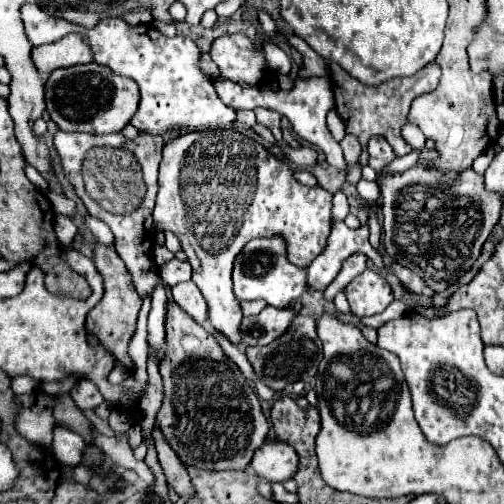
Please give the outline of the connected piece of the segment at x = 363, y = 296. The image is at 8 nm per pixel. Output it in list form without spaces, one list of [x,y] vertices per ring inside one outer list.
[[[363,272],[347,284],[345,296],[355,316],[373,316],[383,312],[393,302],[393,292],[385,278],[377,272]]]

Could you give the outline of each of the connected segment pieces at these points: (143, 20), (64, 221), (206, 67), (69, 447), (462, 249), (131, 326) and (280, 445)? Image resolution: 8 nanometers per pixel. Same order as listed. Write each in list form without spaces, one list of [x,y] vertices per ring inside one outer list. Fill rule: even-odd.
[[[139,8],[128,11],[122,18],[133,26],[137,24],[151,24],[153,22],[151,10],[148,8]]]
[[[61,214],[61,216],[55,218],[55,234],[57,234],[59,244],[61,244],[63,248],[71,248],[73,238],[75,238],[75,234],[77,234],[77,228],[75,228],[75,224],[71,222],[71,218],[67,218],[67,216]]]
[[[201,54],[201,70],[203,70],[209,78],[213,78],[213,80],[219,76],[219,68],[217,68],[217,64],[213,64],[213,60],[211,60],[209,54]]]
[[[61,424],[53,426],[51,452],[63,466],[71,466],[71,468],[79,466],[81,464],[81,452],[85,446],[87,446],[85,440],[77,432],[73,432]]]
[[[413,166],[403,174],[379,176],[381,184],[381,210],[383,210],[383,244],[387,254],[403,264],[405,268],[417,272],[421,280],[435,292],[443,292],[451,284],[455,284],[479,258],[481,246],[491,234],[493,226],[501,216],[501,196],[489,194],[483,188],[483,176],[475,174],[473,168],[457,174],[441,174],[437,170]]]
[[[97,244],[93,248],[93,262],[95,262],[99,274],[103,276],[105,294],[103,294],[101,302],[89,312],[85,328],[89,334],[95,334],[101,340],[103,348],[107,348],[121,364],[125,364],[127,368],[133,368],[133,362],[127,354],[127,344],[135,332],[135,320],[137,320],[137,312],[141,308],[141,298],[131,284],[131,276],[127,272],[123,260],[119,258],[119,254],[113,248],[109,248],[105,244]]]
[[[265,442],[251,460],[251,468],[255,474],[271,484],[275,482],[287,482],[297,472],[299,458],[295,450],[285,442]]]

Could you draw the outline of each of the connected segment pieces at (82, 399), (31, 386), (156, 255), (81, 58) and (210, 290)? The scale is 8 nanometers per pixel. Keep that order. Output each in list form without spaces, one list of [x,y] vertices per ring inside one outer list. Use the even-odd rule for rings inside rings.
[[[79,380],[77,386],[71,390],[71,398],[75,400],[77,408],[81,408],[81,410],[87,410],[87,408],[93,410],[93,408],[97,408],[103,402],[101,392],[89,380]]]
[[[17,376],[11,380],[11,390],[15,394],[29,394],[35,390],[35,380],[31,380],[29,376]]]
[[[154,245],[151,251],[151,256],[157,267],[162,266],[165,262],[175,258],[174,254],[170,252],[165,246]]]
[[[69,34],[69,36],[61,38],[59,42],[37,46],[37,48],[33,48],[31,58],[35,60],[37,70],[47,72],[47,74],[51,74],[57,68],[89,64],[93,60],[89,48],[85,46],[83,36],[79,36],[79,34]]]
[[[235,130],[191,132],[167,142],[163,148],[163,162],[159,168],[159,194],[153,208],[155,228],[163,232],[169,230],[179,238],[181,248],[193,266],[193,282],[209,306],[207,316],[211,328],[225,334],[233,344],[241,342],[239,324],[243,314],[233,294],[231,272],[233,260],[243,250],[243,244],[247,244],[251,236],[281,236],[287,244],[289,262],[301,268],[307,268],[327,246],[327,238],[331,234],[333,194],[321,186],[303,186],[295,180],[293,172],[295,170],[287,162],[273,156],[269,150],[265,150],[265,146]]]

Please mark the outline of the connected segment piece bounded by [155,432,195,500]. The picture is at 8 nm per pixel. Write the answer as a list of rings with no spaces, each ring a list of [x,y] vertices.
[[[155,432],[155,446],[157,446],[157,454],[159,454],[159,464],[167,476],[169,486],[177,492],[179,498],[191,500],[195,496],[195,488],[181,464],[181,460],[177,458],[177,454],[171,450],[171,446],[165,442],[165,438]]]

